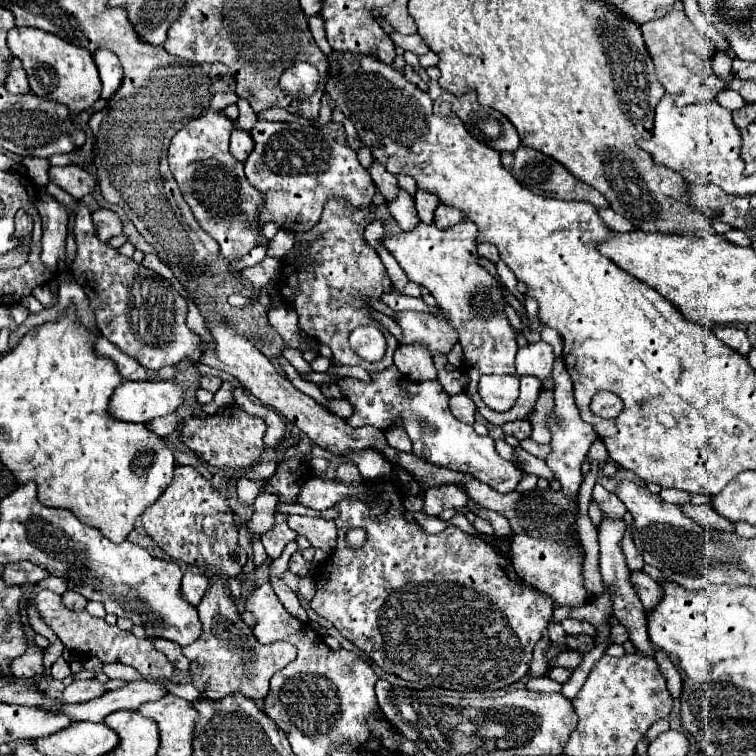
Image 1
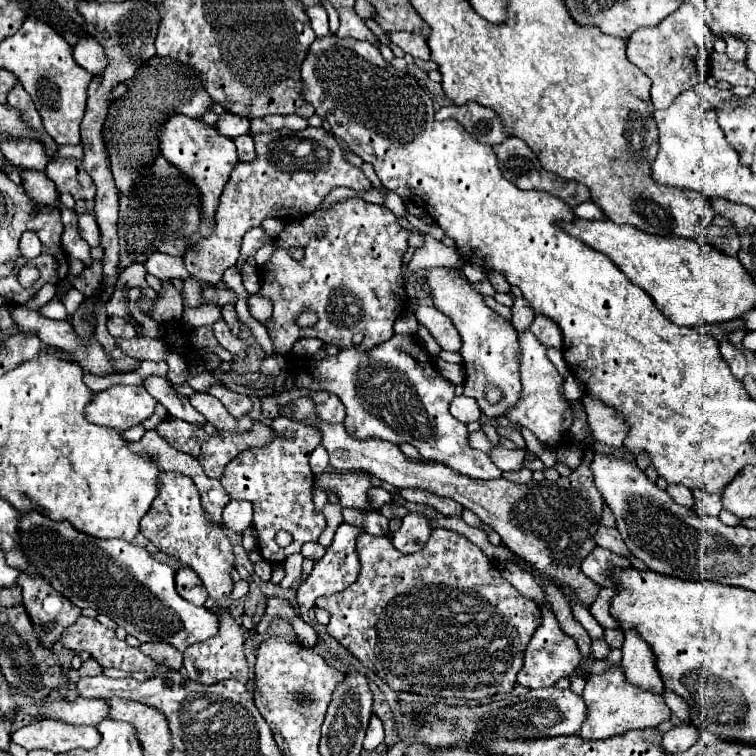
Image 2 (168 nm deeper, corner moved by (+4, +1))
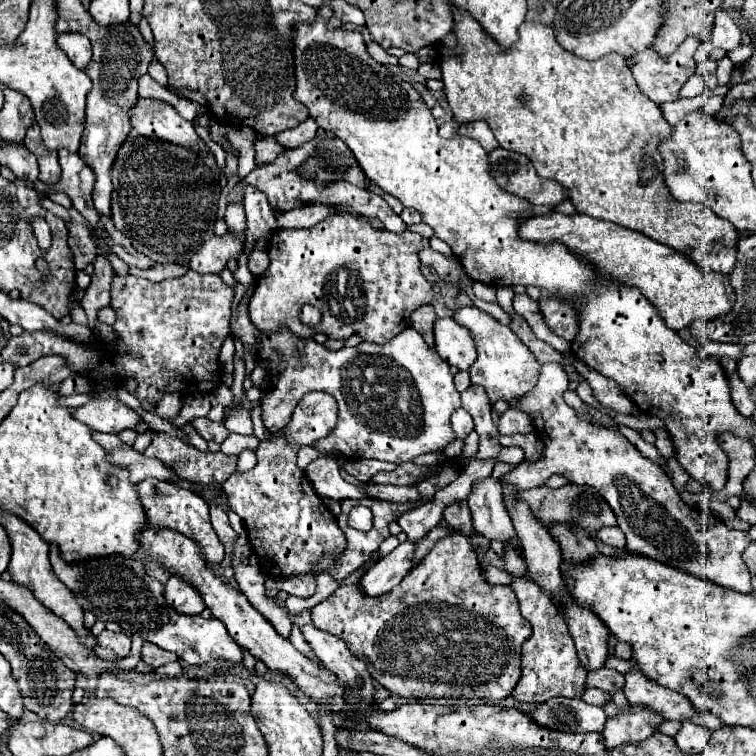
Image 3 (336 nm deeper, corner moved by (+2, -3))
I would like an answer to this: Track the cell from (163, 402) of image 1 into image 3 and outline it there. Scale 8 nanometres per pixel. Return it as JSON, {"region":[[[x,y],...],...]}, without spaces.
{"region":[[[96,398],[88,404],[72,410],[74,418],[86,424],[96,432],[122,432],[126,428],[134,428],[142,416],[122,404],[118,398]]]}

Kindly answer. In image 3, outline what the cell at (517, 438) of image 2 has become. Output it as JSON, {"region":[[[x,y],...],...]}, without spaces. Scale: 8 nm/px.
{"region":[[[510,408],[500,418],[498,430],[500,430],[500,434],[528,434],[528,432],[534,432],[534,426],[532,426],[530,418],[524,412]]]}

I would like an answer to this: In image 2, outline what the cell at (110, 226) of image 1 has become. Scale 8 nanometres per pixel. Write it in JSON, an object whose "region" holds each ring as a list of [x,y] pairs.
{"region":[[[82,214],[78,218],[78,232],[90,246],[98,246],[100,244],[100,230],[98,230],[94,214]]]}

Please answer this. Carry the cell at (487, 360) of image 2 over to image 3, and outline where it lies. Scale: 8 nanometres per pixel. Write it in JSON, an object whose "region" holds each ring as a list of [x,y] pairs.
{"region":[[[462,306],[454,312],[454,320],[470,330],[472,340],[476,344],[478,358],[470,366],[472,386],[482,386],[488,394],[490,404],[500,400],[510,402],[512,398],[524,396],[530,388],[534,388],[534,380],[538,380],[538,360],[534,354],[522,344],[522,340],[510,330],[510,326],[500,324],[496,318],[486,314],[476,306]]]}

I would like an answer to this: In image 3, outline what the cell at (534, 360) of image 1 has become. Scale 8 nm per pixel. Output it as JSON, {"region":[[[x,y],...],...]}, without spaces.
{"region":[[[558,362],[540,366],[538,384],[514,408],[528,414],[534,422],[536,434],[544,442],[544,458],[518,464],[502,476],[502,482],[512,484],[514,490],[526,490],[542,486],[552,474],[566,474],[574,484],[590,484],[616,514],[630,554],[646,556],[682,572],[708,578],[724,588],[750,594],[752,578],[742,560],[742,552],[752,544],[748,532],[732,530],[724,522],[716,522],[716,532],[698,530],[696,520],[690,516],[690,506],[682,502],[670,478],[656,462],[644,458],[622,434],[592,424],[588,416],[576,416],[562,396],[568,384],[568,375]]]}

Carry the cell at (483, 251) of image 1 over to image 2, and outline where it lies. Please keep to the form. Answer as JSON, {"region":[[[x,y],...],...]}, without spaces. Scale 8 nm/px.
{"region":[[[488,272],[487,277],[492,284],[493,288],[496,292],[499,293],[510,293],[511,285],[507,282],[507,280],[498,272]]]}

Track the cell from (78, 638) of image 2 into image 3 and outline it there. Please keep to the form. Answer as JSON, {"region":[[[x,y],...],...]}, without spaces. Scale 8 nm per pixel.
{"region":[[[104,630],[98,640],[96,640],[100,646],[104,648],[110,648],[118,658],[124,658],[130,654],[130,638],[122,632],[110,632],[110,630]]]}

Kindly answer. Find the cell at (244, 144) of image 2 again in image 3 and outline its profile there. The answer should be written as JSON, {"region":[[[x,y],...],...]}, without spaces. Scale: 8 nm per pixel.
{"region":[[[266,138],[266,140],[256,140],[254,142],[254,150],[256,150],[256,164],[270,164],[270,160],[274,160],[274,156],[278,156],[278,152],[282,152],[284,148],[274,140],[274,138]]]}

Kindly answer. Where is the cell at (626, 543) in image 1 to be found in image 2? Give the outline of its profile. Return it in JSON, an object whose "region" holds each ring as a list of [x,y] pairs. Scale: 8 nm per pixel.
{"region":[[[600,526],[596,536],[594,536],[594,542],[602,548],[608,548],[610,552],[616,552],[620,556],[628,556],[628,548],[620,536],[620,532],[616,528],[606,528],[606,526]]]}

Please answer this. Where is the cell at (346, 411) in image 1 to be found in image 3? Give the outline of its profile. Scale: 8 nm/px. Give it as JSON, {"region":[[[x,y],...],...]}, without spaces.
{"region":[[[308,392],[294,408],[284,432],[272,434],[272,440],[260,442],[256,466],[248,472],[232,472],[222,484],[230,508],[246,526],[248,540],[266,576],[290,578],[312,574],[316,572],[314,564],[320,556],[330,552],[330,510],[314,492],[304,470],[298,468],[296,456],[302,444],[312,446],[320,438],[326,438],[334,430],[336,422],[336,400],[326,392]]]}

